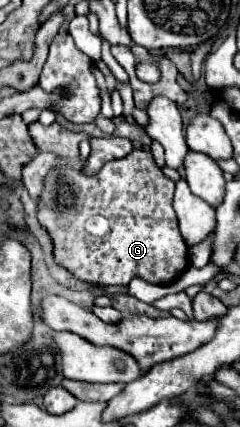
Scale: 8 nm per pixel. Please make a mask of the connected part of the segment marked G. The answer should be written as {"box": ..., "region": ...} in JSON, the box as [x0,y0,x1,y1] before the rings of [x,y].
{"box":[29,121,189,285],"region":[[[33,121],[33,123],[29,125],[29,133],[31,133],[35,145],[39,147],[39,151],[53,151],[53,153],[59,153],[59,157],[61,157],[61,163],[59,163],[59,167],[57,167],[59,173],[57,173],[57,175],[49,175],[49,177],[45,179],[45,189],[43,189],[41,199],[39,199],[39,223],[41,223],[41,227],[45,227],[45,229],[49,231],[49,235],[51,235],[51,239],[53,239],[53,243],[55,243],[55,259],[57,259],[57,263],[61,263],[63,267],[67,267],[75,277],[79,277],[79,279],[83,279],[83,281],[89,281],[89,283],[93,283],[93,285],[127,285],[135,275],[143,277],[143,279],[149,281],[149,283],[169,285],[169,283],[175,279],[175,275],[181,273],[181,271],[187,267],[187,263],[189,263],[187,245],[185,245],[185,241],[183,241],[183,237],[181,237],[181,233],[179,233],[177,217],[175,217],[175,211],[173,211],[173,207],[171,207],[175,183],[173,183],[171,179],[167,179],[167,177],[161,173],[161,169],[155,165],[155,159],[153,159],[151,151],[133,149],[129,155],[125,155],[125,157],[121,157],[121,159],[117,159],[117,161],[107,163],[107,165],[101,169],[101,173],[97,173],[97,175],[93,175],[93,177],[85,177],[83,173],[79,173],[79,171],[81,171],[81,163],[77,161],[77,157],[79,157],[79,143],[91,139],[87,133],[75,133],[75,131],[63,129],[57,121],[51,123],[51,125],[41,125],[39,121]]]}

